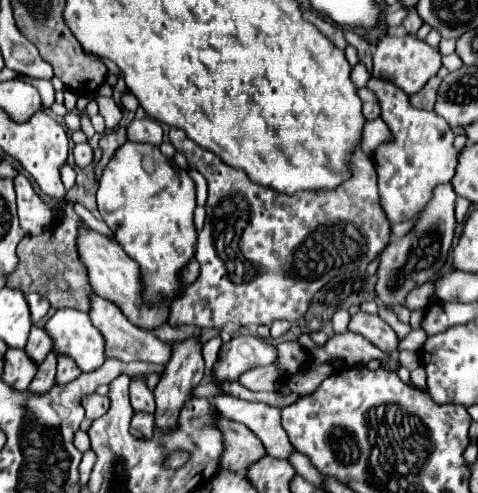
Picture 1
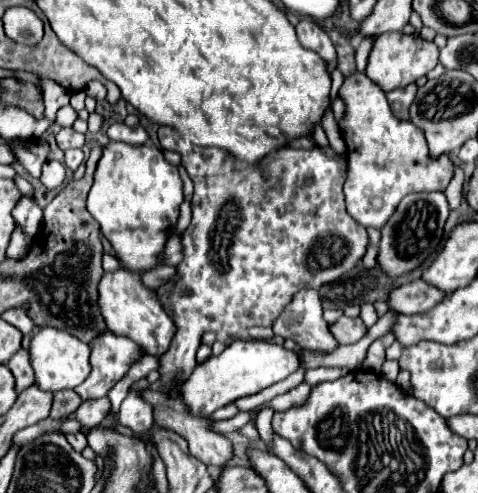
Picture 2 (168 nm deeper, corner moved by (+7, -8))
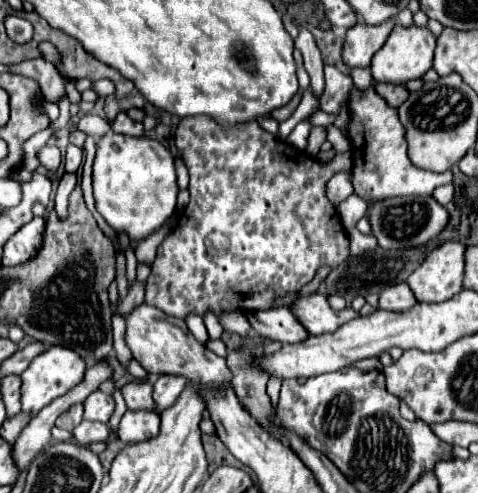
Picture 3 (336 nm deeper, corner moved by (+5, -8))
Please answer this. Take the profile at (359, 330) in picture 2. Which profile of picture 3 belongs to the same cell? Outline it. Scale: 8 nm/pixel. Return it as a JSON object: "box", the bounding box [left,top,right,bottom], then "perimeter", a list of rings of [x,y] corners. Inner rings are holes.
{"box":[292,292,358,336],"perimeter":[[[314,292],[310,296],[300,296],[292,306],[292,314],[298,318],[298,322],[310,332],[312,336],[334,332],[342,324],[350,322],[350,318],[358,316],[352,308],[344,308],[340,312],[332,310],[326,296],[322,292]]]}

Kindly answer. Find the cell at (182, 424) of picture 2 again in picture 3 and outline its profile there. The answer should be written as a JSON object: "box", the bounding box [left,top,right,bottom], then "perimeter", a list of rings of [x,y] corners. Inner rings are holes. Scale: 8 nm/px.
{"box":[120,380,152,410],"perimeter":[[[136,380],[120,388],[128,410],[152,410],[152,384]]]}

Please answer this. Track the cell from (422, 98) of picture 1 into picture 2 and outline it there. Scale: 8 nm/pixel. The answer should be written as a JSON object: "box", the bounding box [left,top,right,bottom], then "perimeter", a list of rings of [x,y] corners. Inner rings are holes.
{"box":[386,84,418,120],"perimeter":[[[410,84],[408,88],[398,88],[396,92],[388,92],[386,94],[388,96],[388,104],[392,108],[392,114],[396,118],[400,118],[400,120],[408,120],[410,118],[408,110],[410,110],[414,98],[416,98],[416,90],[418,90],[418,86]]]}

